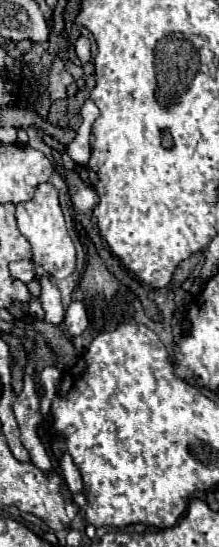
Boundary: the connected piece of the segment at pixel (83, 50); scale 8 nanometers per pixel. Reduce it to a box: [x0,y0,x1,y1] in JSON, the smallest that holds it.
[75,36,91,64]

